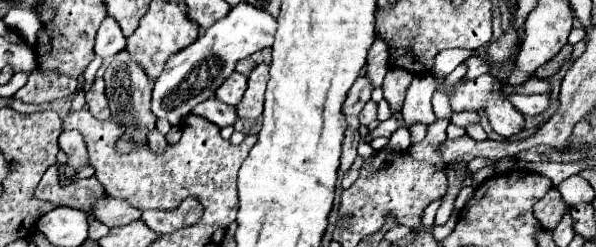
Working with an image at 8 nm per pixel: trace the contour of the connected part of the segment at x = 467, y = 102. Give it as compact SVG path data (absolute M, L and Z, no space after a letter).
M476 77L464 85L454 85L456 95L450 97L452 111L486 111L492 129L510 137L524 129L524 115L520 115L502 95L500 85L496 85L494 77Z

